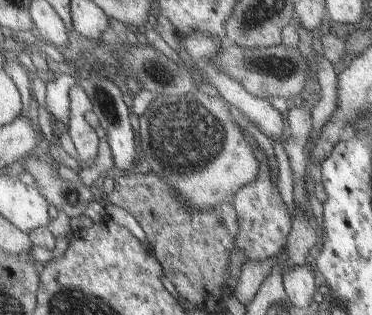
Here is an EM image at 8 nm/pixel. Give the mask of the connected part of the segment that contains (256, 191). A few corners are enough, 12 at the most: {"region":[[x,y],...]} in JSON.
{"region":[[251,143],[259,174],[232,200],[235,247],[249,261],[272,259],[292,233],[293,178],[284,143]]}

